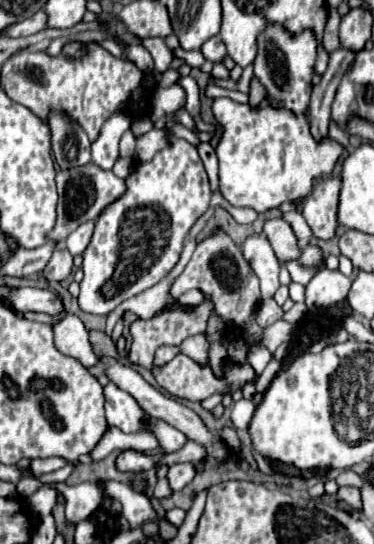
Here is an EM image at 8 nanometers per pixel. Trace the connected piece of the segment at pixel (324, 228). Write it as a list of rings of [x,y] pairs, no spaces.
[[[328,177],[320,181],[312,195],[302,205],[302,215],[306,217],[312,233],[318,239],[332,239],[338,227],[336,209],[338,209],[338,193],[342,181],[338,177]]]

